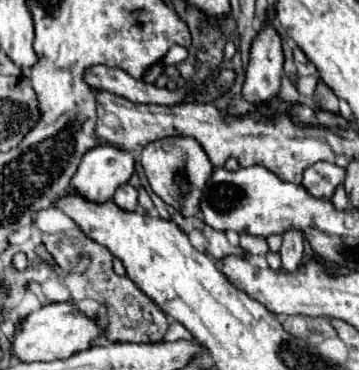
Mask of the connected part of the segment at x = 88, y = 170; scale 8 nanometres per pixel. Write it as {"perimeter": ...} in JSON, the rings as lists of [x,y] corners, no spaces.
{"perimeter":[[[97,145],[85,153],[71,179],[71,189],[83,197],[103,203],[113,199],[119,185],[127,183],[135,171],[135,159],[121,147]]]}

